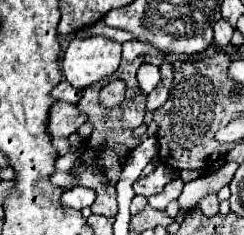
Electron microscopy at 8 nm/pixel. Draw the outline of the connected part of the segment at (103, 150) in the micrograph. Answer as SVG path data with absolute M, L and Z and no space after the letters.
M122 58L118 72L114 74L114 78L122 78L126 82L126 100L122 102L120 108L114 110L106 110L98 104L98 90L100 86L108 84L110 80L100 80L100 84L90 84L90 88L82 90L82 98L76 104L76 108L86 114L86 122L92 124L92 136L86 140L86 150L82 152L82 156L76 160L74 168L70 170L70 174L76 178L78 176L78 184L92 188L96 192L96 200L92 204L92 214L100 214L100 216L116 216L118 212L118 204L116 204L116 182L126 166L126 160L130 156L130 152L140 144L140 138L134 136L134 128L144 124L144 112L146 112L146 94L140 92L140 84L136 80L136 66L130 64L128 60Z

